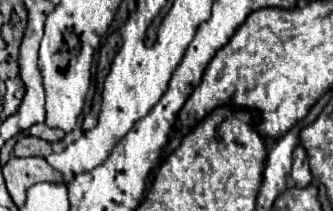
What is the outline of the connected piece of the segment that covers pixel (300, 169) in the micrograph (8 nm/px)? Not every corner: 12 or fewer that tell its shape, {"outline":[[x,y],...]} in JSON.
{"outline":[[300,144],[294,148],[290,174],[296,186],[312,182],[310,160]]}

